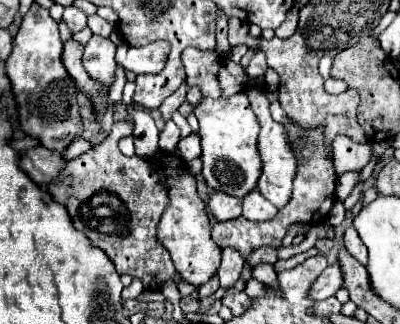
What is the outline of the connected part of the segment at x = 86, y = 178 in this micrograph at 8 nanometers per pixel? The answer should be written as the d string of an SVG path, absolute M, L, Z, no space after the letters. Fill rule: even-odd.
M127 120L115 122L101 144L67 162L63 174L47 192L51 192L55 202L67 206L75 228L113 260L119 274L139 278L143 288L161 292L163 284L177 276L167 250L155 238L157 222L167 206L167 192L159 186L159 176L147 160L127 158L119 152L117 142L132 133L133 124Z

